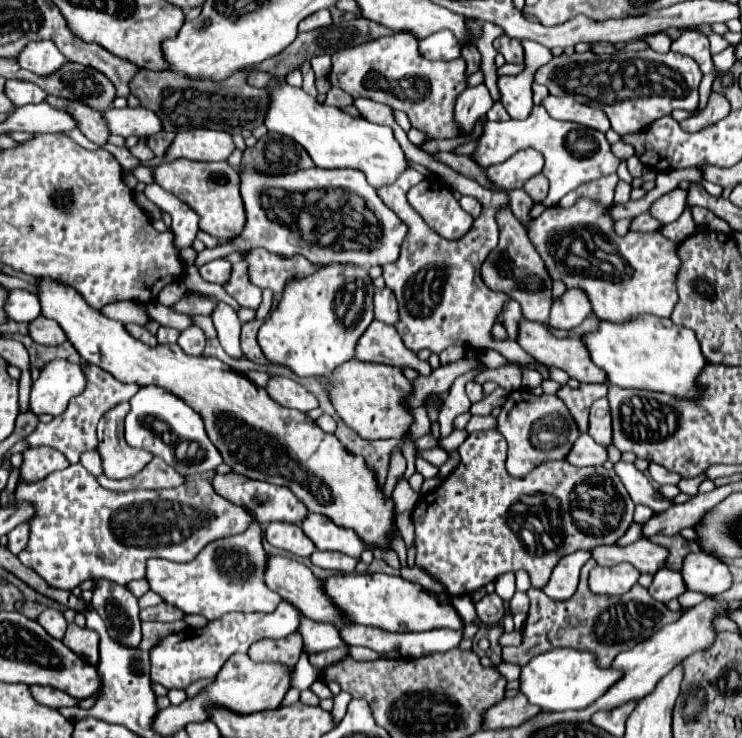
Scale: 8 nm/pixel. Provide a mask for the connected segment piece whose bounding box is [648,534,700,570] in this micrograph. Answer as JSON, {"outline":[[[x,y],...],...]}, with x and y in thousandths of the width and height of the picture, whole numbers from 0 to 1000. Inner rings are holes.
{"outline":[[[911,724],[911,726],[876,726],[873,732],[881,734],[881,737],[895,740],[900,745],[900,756],[898,756],[895,767],[906,770],[906,772],[916,772],[919,770],[919,759],[922,759],[922,753],[927,748],[943,745],[943,740],[938,734],[927,734],[916,724]]]}

